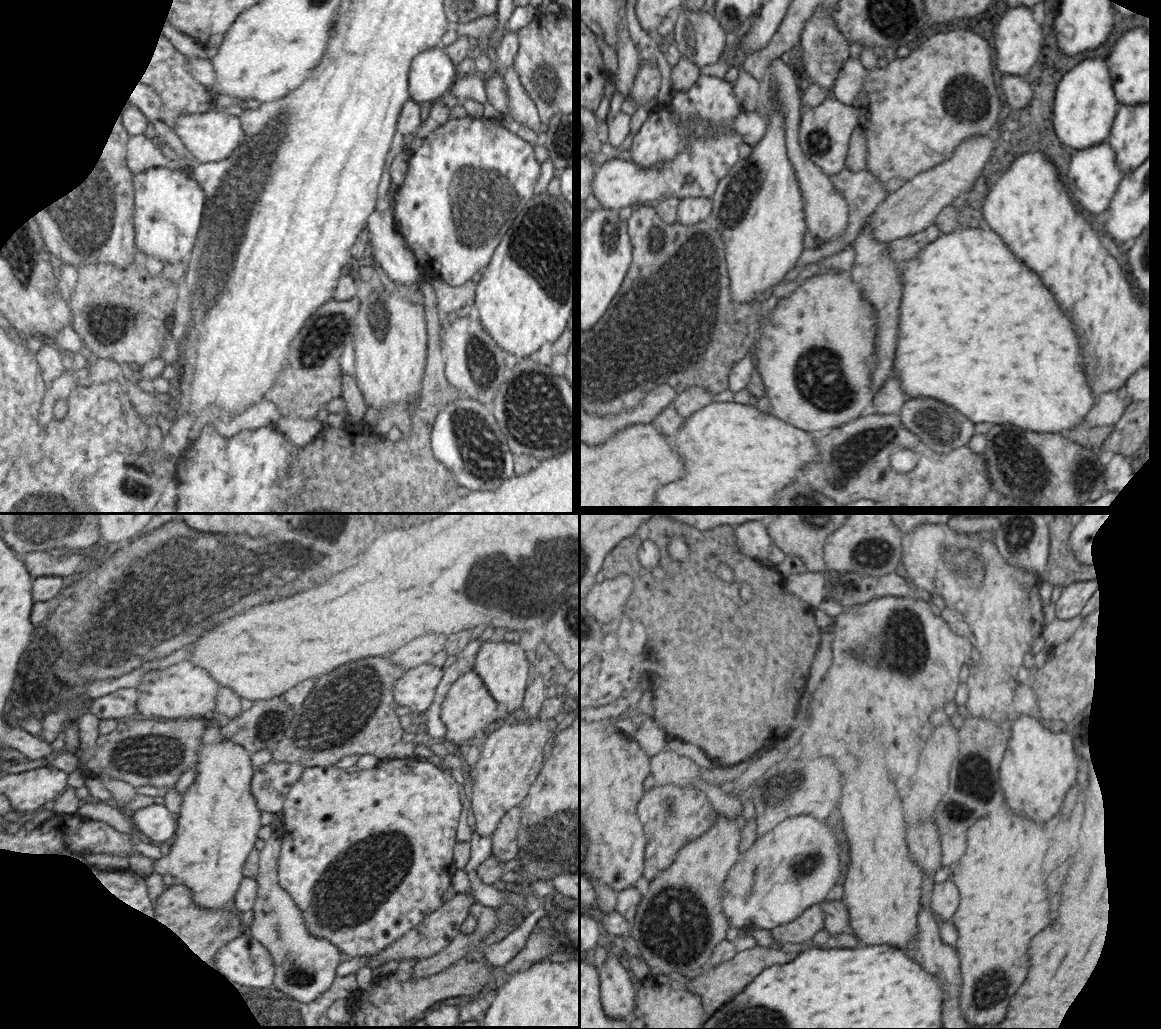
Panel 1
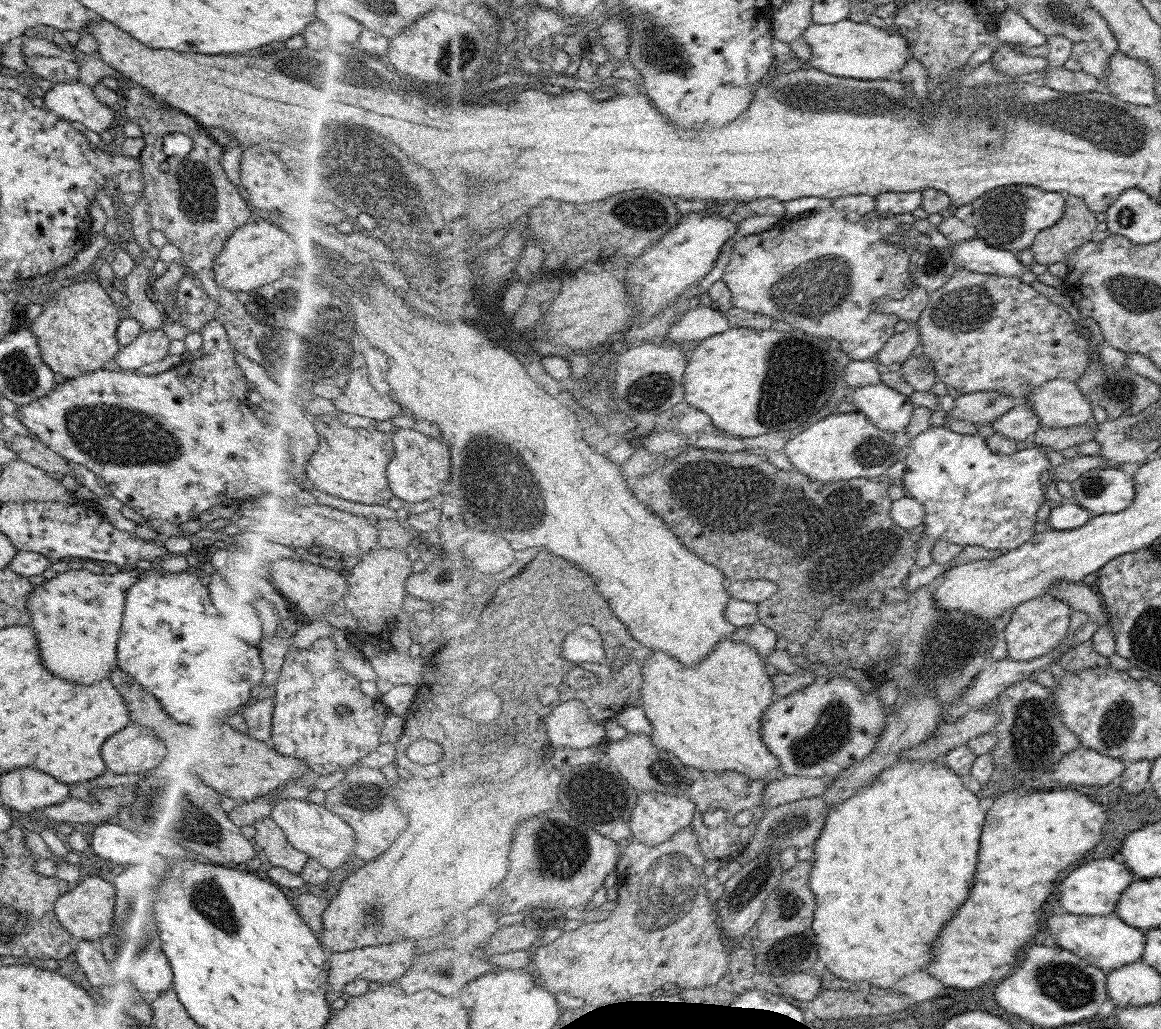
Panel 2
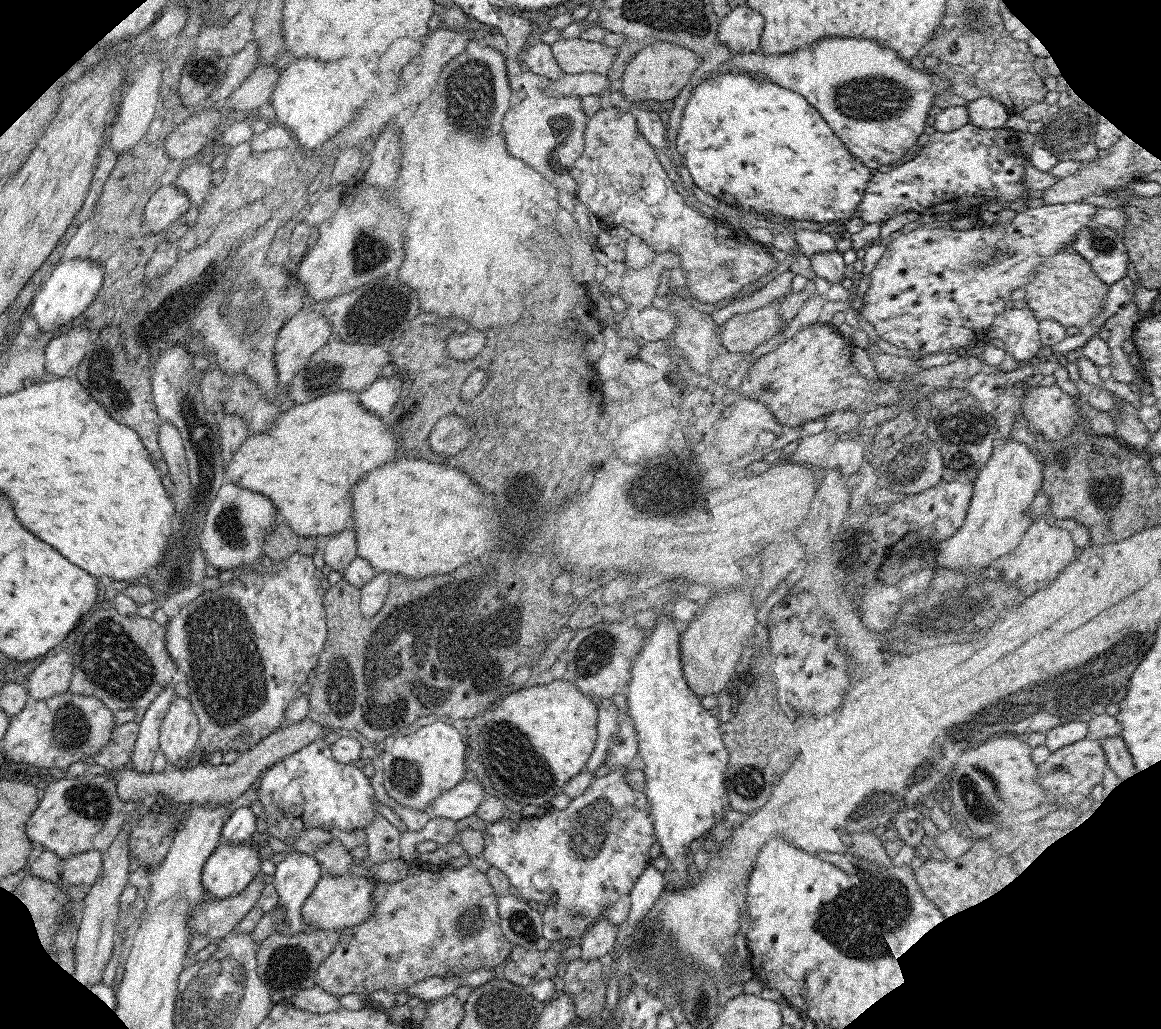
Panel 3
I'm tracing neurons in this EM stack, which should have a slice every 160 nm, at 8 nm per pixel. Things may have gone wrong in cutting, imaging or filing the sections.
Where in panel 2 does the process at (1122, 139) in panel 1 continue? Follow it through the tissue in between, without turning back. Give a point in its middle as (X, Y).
(1150, 905)

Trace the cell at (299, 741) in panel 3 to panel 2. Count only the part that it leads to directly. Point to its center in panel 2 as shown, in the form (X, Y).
(1080, 597)

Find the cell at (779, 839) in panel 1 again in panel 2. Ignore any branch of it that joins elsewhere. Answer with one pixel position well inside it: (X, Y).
(324, 836)

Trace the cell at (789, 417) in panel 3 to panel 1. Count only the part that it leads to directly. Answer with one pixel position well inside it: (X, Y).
(467, 710)

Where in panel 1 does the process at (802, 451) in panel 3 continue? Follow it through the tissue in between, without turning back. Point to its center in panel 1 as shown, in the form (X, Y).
(415, 691)

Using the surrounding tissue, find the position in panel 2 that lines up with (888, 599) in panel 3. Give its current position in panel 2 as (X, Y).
(412, 234)

